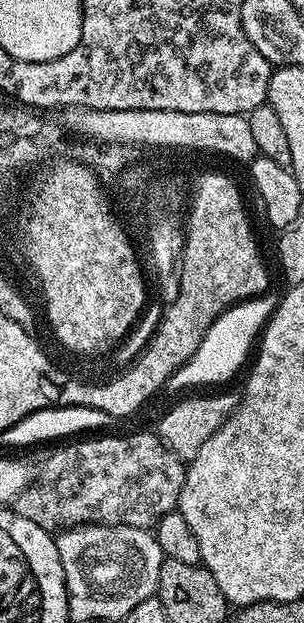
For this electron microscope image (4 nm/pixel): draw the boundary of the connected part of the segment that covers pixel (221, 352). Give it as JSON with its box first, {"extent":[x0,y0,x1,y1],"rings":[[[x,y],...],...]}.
{"extent":[166,291,280,393],"rings":[[[268,291],[247,301],[240,301],[223,312],[206,332],[196,355],[167,380],[166,390],[175,393],[189,387],[217,385],[229,380],[242,367],[247,355],[250,356],[260,333],[279,305],[280,296],[273,293]]]}

